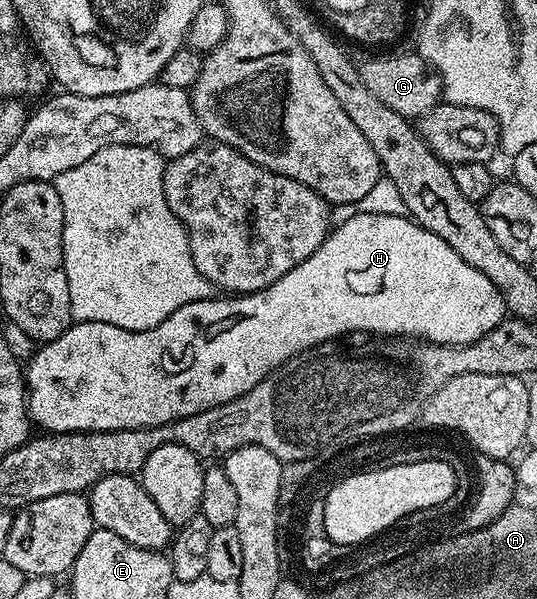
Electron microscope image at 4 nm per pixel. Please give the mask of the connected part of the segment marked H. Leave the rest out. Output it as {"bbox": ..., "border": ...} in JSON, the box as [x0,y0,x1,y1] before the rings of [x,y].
{"bbox":[24,213,507,435],"border":[[[360,213],[348,221],[337,224],[322,242],[320,249],[312,253],[312,257],[296,265],[296,269],[284,273],[284,277],[280,277],[280,281],[276,281],[271,287],[266,287],[262,291],[253,291],[250,295],[218,298],[192,301],[176,309],[172,317],[160,321],[160,325],[143,331],[120,329],[116,325],[104,325],[100,321],[71,322],[70,328],[60,333],[60,337],[56,337],[50,343],[41,344],[35,350],[33,357],[25,364],[24,378],[31,420],[37,426],[39,423],[43,432],[56,435],[73,431],[119,431],[120,429],[164,425],[213,407],[219,407],[228,401],[236,401],[236,397],[244,397],[244,393],[248,393],[248,389],[256,389],[256,385],[260,385],[260,381],[264,381],[268,373],[272,373],[292,357],[304,353],[309,347],[326,343],[330,339],[341,339],[353,336],[355,333],[365,333],[370,337],[413,337],[426,339],[429,343],[468,345],[484,337],[492,329],[496,329],[496,325],[502,322],[507,314],[506,303],[496,289],[496,285],[492,285],[492,281],[488,281],[488,277],[480,273],[480,269],[472,269],[472,265],[468,265],[468,261],[464,261],[464,257],[460,257],[460,253],[456,253],[456,249],[452,249],[448,241],[436,237],[436,233],[424,229],[405,215],[377,215],[376,213]]]}

